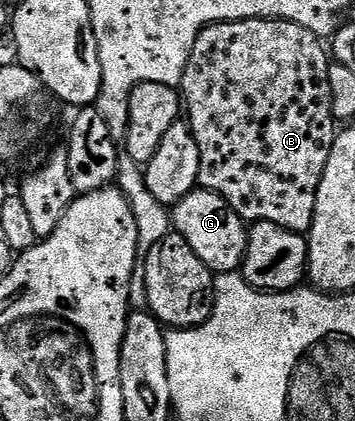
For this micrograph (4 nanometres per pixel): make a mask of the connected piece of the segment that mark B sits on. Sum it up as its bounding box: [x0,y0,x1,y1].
[180,19,339,233]

